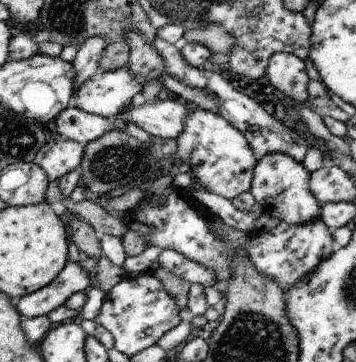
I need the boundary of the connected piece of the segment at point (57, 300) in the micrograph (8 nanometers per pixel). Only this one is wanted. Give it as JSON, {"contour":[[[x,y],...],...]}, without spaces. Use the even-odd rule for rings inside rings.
{"contour":[[[72,263],[54,279],[53,283],[26,295],[26,299],[18,301],[18,311],[22,311],[24,317],[38,317],[50,314],[53,310],[66,304],[68,297],[74,293],[84,292],[93,285],[93,275],[88,276],[79,263]]]}

